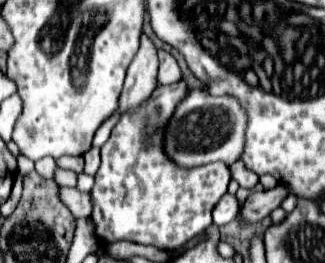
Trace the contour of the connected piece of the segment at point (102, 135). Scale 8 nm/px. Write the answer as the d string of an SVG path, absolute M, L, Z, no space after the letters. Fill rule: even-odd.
M114 113L110 118L108 118L108 120L104 121L104 124L102 124L94 134L94 142L92 142L92 146L98 146L98 148L100 148L100 146L110 138L112 128L116 125L119 118L120 115L118 113Z

